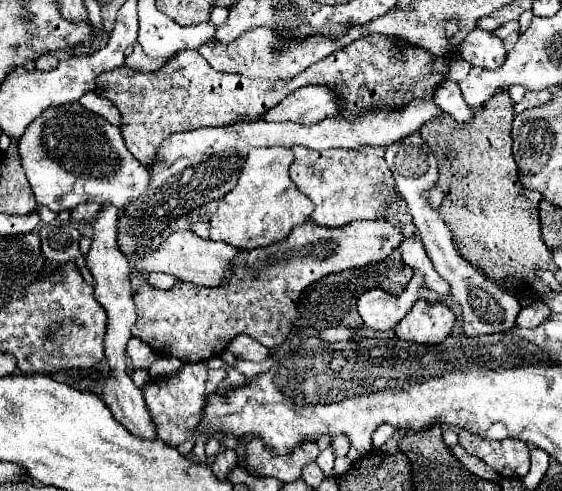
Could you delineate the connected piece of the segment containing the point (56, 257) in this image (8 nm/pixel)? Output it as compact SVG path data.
M61 221L41 223L39 237L41 237L43 255L49 261L67 263L73 259L75 263L79 263L83 278L89 281L89 285L94 286L94 279L89 273L89 269L85 267L85 257L79 251L79 231L73 225L61 223Z

